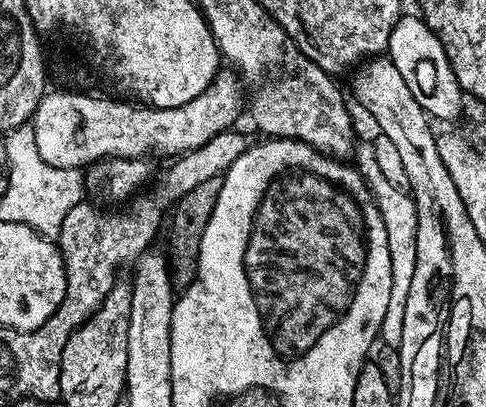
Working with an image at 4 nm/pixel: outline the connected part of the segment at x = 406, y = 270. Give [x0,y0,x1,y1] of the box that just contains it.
[354,145,416,348]

